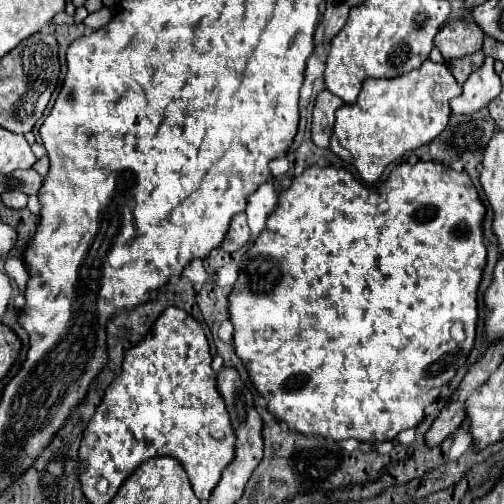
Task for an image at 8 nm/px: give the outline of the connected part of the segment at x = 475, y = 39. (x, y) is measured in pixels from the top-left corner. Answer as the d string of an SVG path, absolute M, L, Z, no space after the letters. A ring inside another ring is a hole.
M463 17L457 21L447 21L439 29L439 33L435 35L435 47L443 53L445 61L451 61L471 55L473 51L481 51L483 37L485 33L481 31L481 27L477 27L473 19Z

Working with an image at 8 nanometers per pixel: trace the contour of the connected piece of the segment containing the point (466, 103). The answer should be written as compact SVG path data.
M487 57L485 63L477 71L473 71L463 83L463 93L451 99L451 111L457 115L471 115L483 109L491 99L495 99L499 91L499 75L493 69L493 59Z

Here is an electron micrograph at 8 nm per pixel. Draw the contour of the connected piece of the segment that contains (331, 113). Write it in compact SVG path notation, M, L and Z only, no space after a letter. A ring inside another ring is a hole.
M327 89L317 95L317 101L313 107L313 125L311 125L313 143L317 147L329 147L329 139L331 139L333 123L335 123L335 111L341 105L343 101Z

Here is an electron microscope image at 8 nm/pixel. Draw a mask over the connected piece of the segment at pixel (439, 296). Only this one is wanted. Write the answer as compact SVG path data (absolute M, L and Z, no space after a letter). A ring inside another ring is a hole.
M417 161L415 165L411 163L399 163L387 177L387 181L379 187L379 185L367 185L367 183L361 183L357 181L347 169L339 169L339 167L319 167L319 165L313 165L309 169L305 169L301 175L297 175L291 183L291 187L287 191L281 193L279 197L279 205L277 209L269 215L267 219L267 227L261 231L261 235L255 239L253 247L247 251L247 259L243 261L241 265L241 275L239 275L239 281L235 283L231 295L229 295L229 317L231 317L231 323L235 327L233 331L233 345L235 345L235 351L237 355L243 359L243 363L247 365L247 371L249 371L249 377L255 385L255 389L267 399L269 403L269 411L275 413L275 417L283 423L287 423L289 429L295 429L299 433L315 433L315 435L321 435L321 437L331 437L335 441L343 441L343 439L359 439L359 441L367 441L367 443L375 443L375 441L391 441L395 439L403 429L409 429L409 427L417 427L423 417L425 417L425 407L429 407L433 401L439 399L441 395L441 389L455 377L457 369L465 365L471 349L473 349L473 343L475 343L475 333L477 333L477 319L479 319L479 313L477 313L477 289L479 289L479 283L483 279L483 269L485 269L485 263L487 263L487 249L485 249L485 239L483 239L483 219L485 219L485 205L481 203L479 199L479 193L471 181L471 177L465 173L465 171L453 171L449 167L443 167L441 163L433 163L433 161ZM461 321L463 327L465 327L465 341L457 343L449 329L453 327L453 323Z

